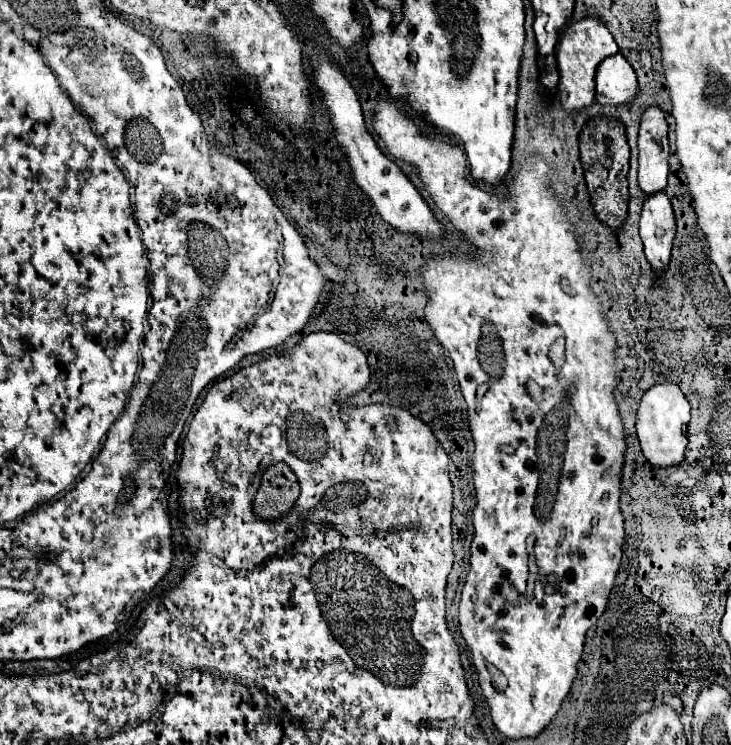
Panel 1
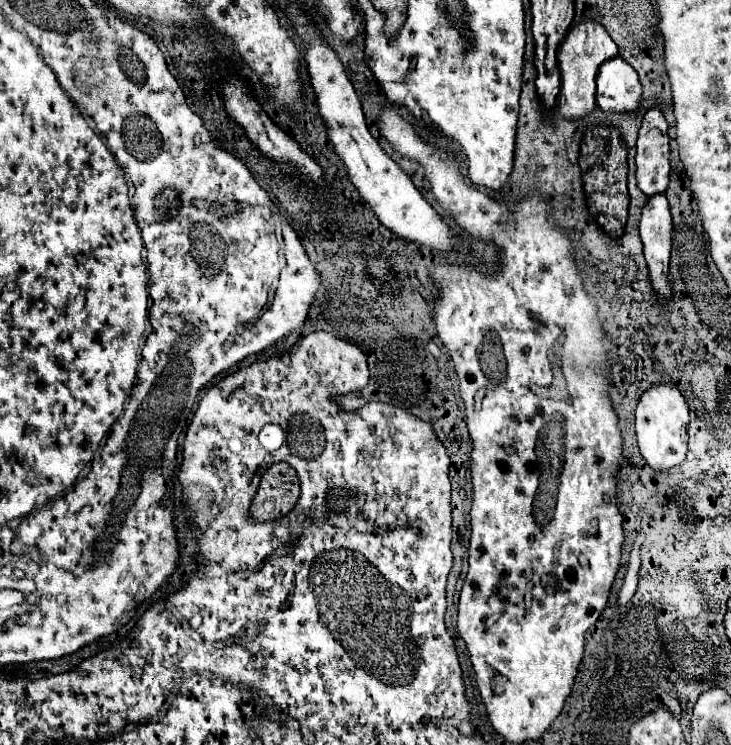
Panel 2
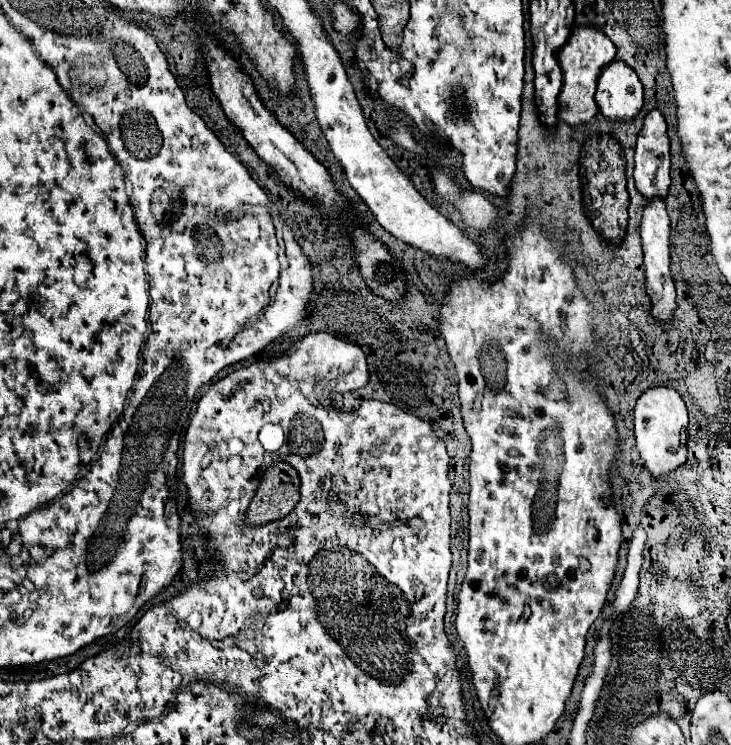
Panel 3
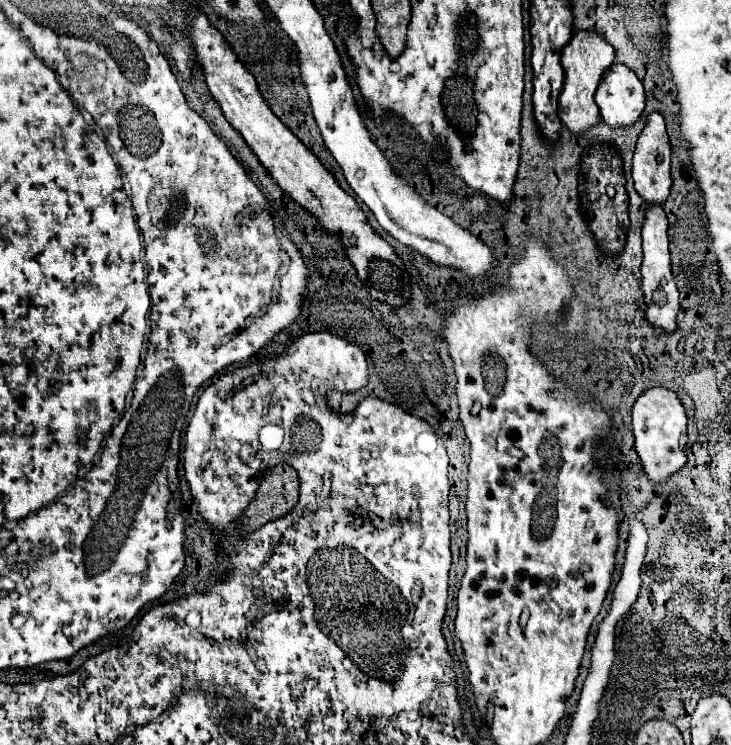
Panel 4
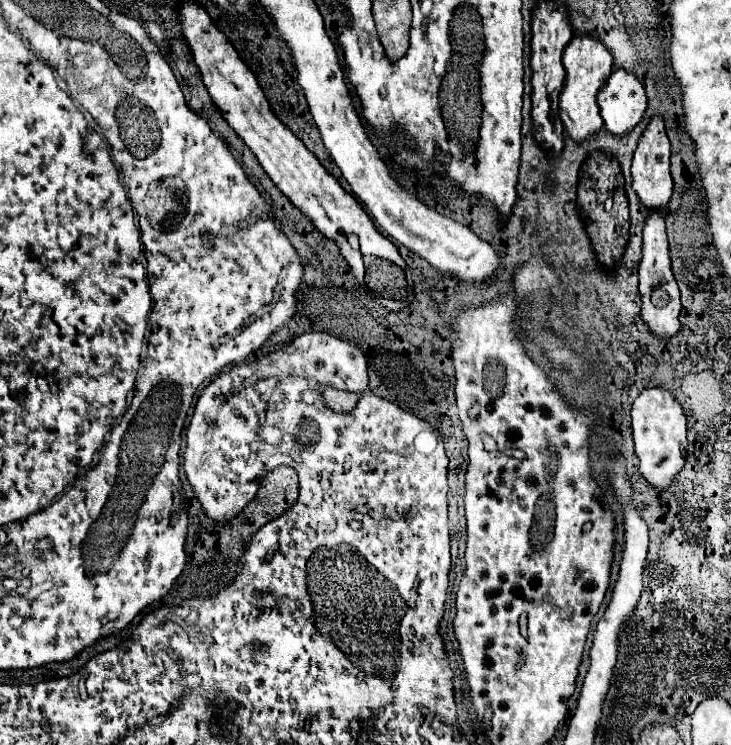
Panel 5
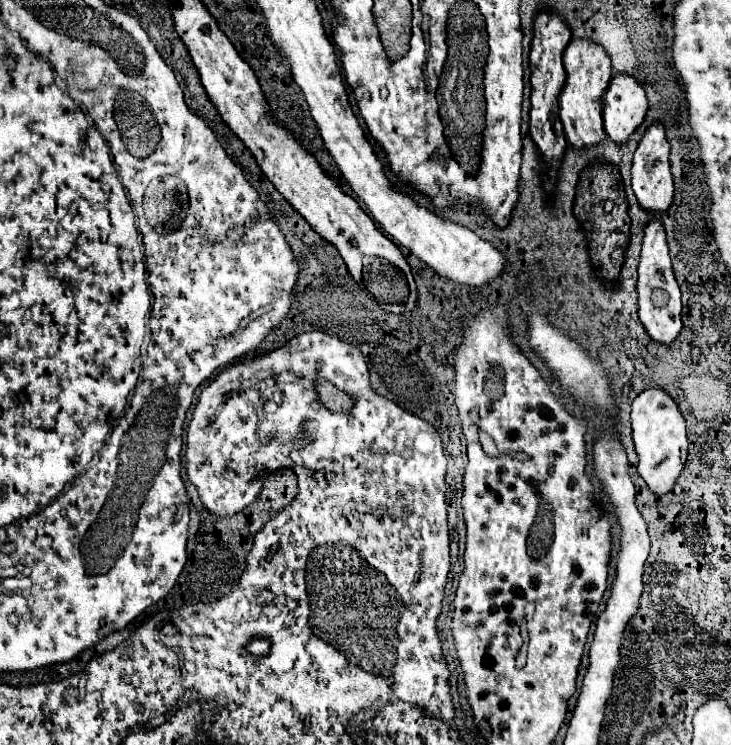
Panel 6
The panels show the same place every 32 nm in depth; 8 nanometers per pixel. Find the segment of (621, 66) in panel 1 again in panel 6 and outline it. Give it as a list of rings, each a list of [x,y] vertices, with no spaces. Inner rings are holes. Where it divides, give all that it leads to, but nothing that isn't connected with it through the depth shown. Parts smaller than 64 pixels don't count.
[[[614,74],[610,78],[608,90],[602,96],[602,118],[606,134],[624,144],[632,132],[642,124],[648,110],[648,100],[644,88],[634,76]]]

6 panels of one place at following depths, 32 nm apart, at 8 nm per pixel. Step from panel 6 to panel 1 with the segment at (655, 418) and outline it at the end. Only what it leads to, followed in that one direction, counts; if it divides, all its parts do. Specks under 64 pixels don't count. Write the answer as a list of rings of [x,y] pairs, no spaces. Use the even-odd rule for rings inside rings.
[[[674,382],[654,384],[644,396],[638,408],[638,438],[644,456],[652,466],[674,466],[684,460],[688,444],[688,422],[690,422],[690,404],[682,390]]]

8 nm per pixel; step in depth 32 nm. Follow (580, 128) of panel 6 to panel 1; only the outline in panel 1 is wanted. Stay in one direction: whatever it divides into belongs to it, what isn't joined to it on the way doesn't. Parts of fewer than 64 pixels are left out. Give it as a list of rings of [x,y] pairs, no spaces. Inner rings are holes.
[[[582,18],[578,22],[572,22],[564,28],[558,50],[556,50],[556,60],[558,60],[558,96],[562,102],[562,108],[566,112],[580,112],[588,108],[594,102],[594,74],[598,64],[616,54],[618,46],[606,28],[606,24],[600,18]]]

